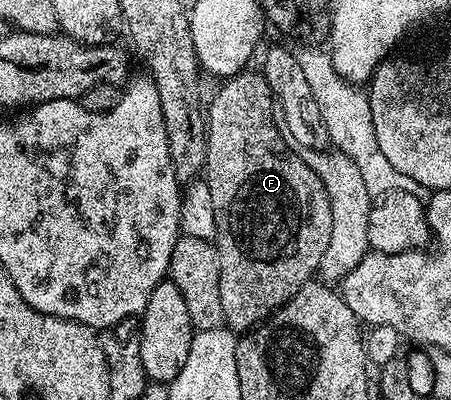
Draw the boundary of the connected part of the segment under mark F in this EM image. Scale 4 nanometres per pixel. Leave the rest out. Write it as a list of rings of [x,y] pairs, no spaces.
[[[245,69],[239,71],[237,75],[227,76],[224,83],[216,91],[216,96],[212,99],[212,104],[206,107],[206,142],[204,145],[204,169],[203,178],[210,189],[210,198],[214,201],[214,221],[216,222],[216,252],[220,262],[220,280],[218,289],[222,297],[222,313],[225,324],[233,332],[243,333],[251,331],[253,327],[264,322],[268,316],[273,315],[283,303],[290,301],[302,285],[309,282],[319,272],[322,257],[326,257],[326,245],[330,245],[330,201],[326,197],[326,189],[314,173],[314,169],[306,158],[303,159],[301,152],[286,138],[281,124],[278,122],[277,112],[274,110],[274,100],[272,90],[266,81],[266,77],[259,71]]]

